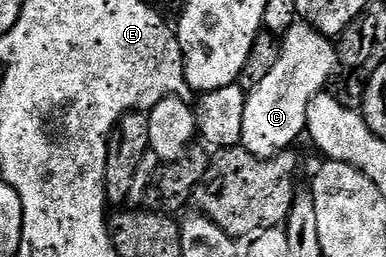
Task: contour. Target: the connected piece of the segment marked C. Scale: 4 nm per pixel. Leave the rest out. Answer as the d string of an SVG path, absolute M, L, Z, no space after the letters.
M297 22L287 31L287 35L282 37L277 66L273 66L273 71L261 81L261 86L247 93L242 147L246 148L249 154L274 158L277 153L288 151L292 147L291 143L299 135L302 137L306 133L306 107L314 101L316 95L328 87L337 67L335 48L331 44L334 43L328 37L322 36L306 22Z

